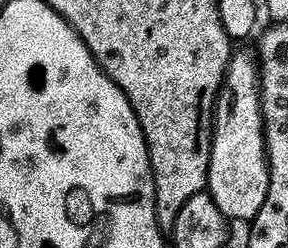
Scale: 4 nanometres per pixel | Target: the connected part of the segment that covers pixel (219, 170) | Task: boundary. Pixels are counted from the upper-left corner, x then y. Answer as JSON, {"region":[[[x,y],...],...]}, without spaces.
{"region":[[[233,51],[220,84],[220,92],[216,95],[216,111],[212,114],[212,145],[206,191],[212,197],[214,206],[222,210],[224,219],[229,222],[251,222],[258,210],[262,210],[268,189],[268,151],[264,145],[264,119],[260,113],[260,70],[257,57],[251,51],[248,52]]]}

